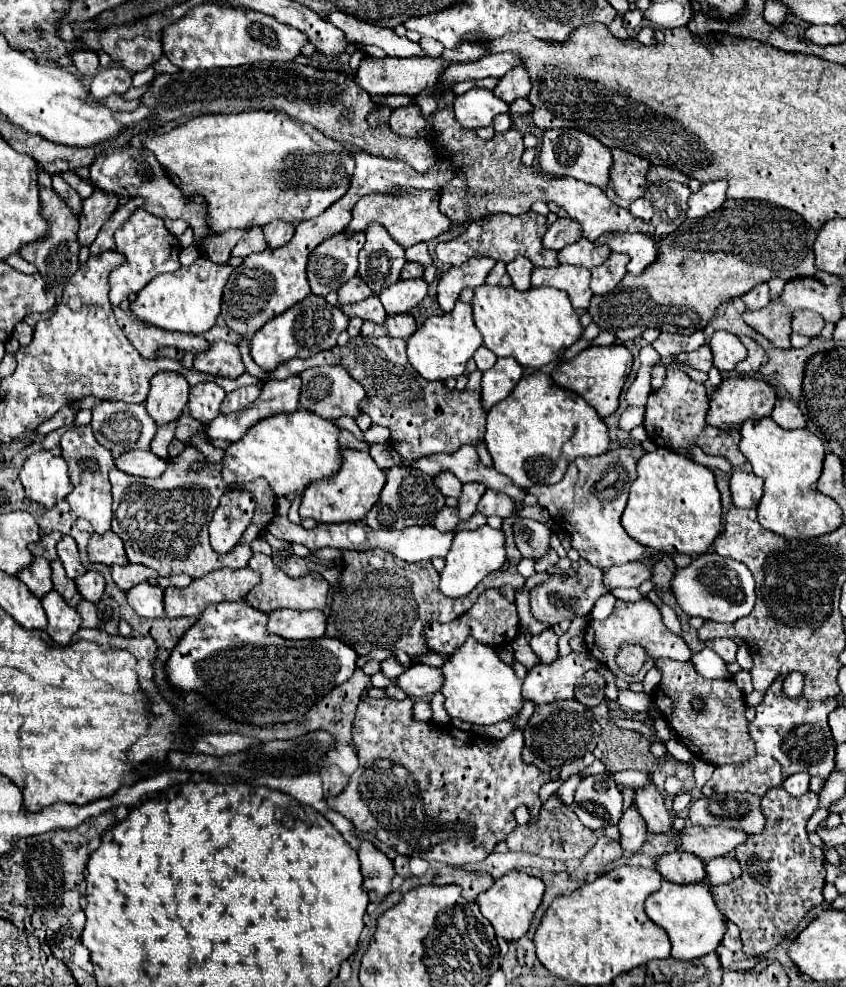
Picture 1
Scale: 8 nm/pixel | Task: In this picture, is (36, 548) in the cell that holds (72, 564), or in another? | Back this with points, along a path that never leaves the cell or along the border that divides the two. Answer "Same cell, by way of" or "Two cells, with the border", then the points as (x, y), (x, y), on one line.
Two cells, with the border (59, 558), (57, 552), (57, 544), (62, 540), (63, 536)

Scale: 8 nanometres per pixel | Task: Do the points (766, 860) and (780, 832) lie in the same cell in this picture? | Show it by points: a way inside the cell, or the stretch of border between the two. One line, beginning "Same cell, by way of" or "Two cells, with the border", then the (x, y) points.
Same cell, by way of (766, 841)

